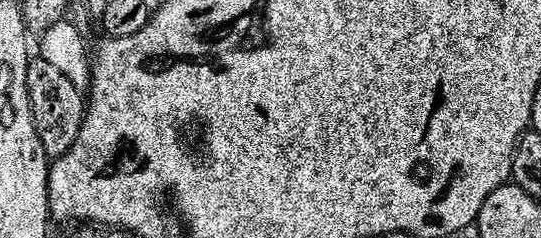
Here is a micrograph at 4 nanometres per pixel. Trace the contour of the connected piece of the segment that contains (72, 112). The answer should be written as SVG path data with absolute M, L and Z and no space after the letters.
M40 55L30 62L26 72L26 86L30 96L30 111L34 113L34 126L42 138L47 158L62 157L76 143L82 121L86 117L88 101L83 90L78 89L76 83L71 83L58 68L52 67L52 63Z

